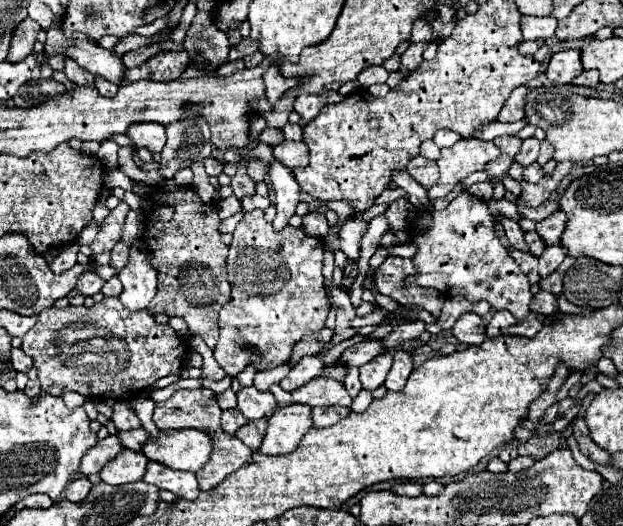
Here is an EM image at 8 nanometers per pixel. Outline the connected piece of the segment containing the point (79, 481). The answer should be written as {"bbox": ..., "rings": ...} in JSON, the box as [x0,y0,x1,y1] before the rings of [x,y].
{"bbox":[66,476,92,502],"rings":[[[78,476],[78,478],[74,478],[74,480],[70,480],[70,482],[68,482],[66,498],[68,498],[70,502],[82,502],[82,500],[88,496],[90,488],[92,488],[90,480],[88,480],[88,478],[84,478],[84,476]]]}

